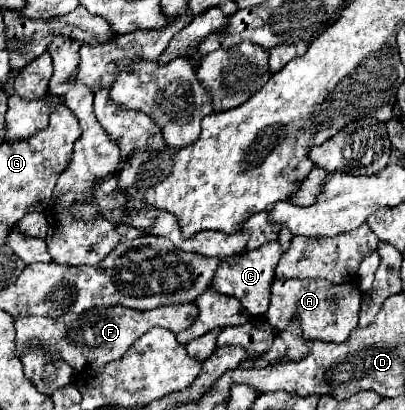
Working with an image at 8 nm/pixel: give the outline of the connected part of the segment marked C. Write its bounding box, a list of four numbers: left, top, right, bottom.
[211,241,281,315]

